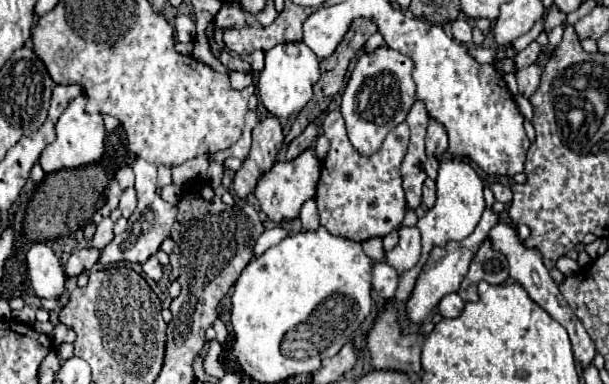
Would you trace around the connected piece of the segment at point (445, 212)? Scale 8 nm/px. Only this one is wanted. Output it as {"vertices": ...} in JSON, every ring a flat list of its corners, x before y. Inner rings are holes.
{"vertices":[[459,159,441,161,439,177,437,177,437,203,417,223,417,227,421,231,421,241,423,241,423,255,421,255,419,263,415,265,415,269,401,275,399,287,397,287,397,293,395,293,397,303,401,303,401,305,407,303,407,299,411,297,413,287,417,283,417,277,419,277,423,265,427,263,429,253,435,247,445,247,447,241,453,241,453,239,461,241,461,239,465,239,467,235,473,233,473,229,479,223,479,219,483,215,483,209,485,209,483,187,485,187,483,179,477,175,477,171,469,163,459,161]]}

